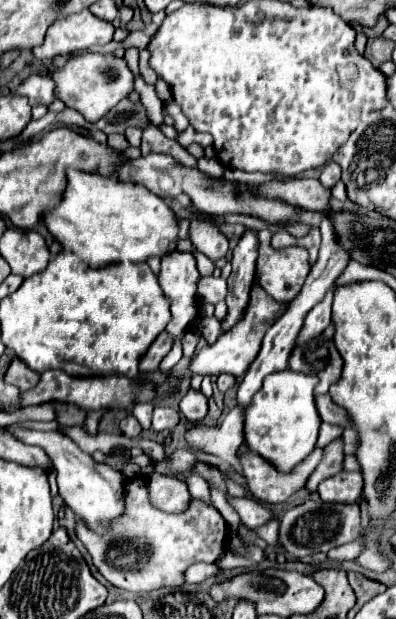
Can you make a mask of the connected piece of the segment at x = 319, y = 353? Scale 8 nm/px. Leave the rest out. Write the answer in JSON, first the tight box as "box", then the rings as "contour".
{"box":[288,336,344,396],"contour":[[[320,336],[296,348],[288,360],[288,368],[296,372],[308,372],[320,378],[320,384],[316,386],[316,396],[328,394],[328,388],[340,380],[342,366],[344,360],[336,350],[334,342]]]}

